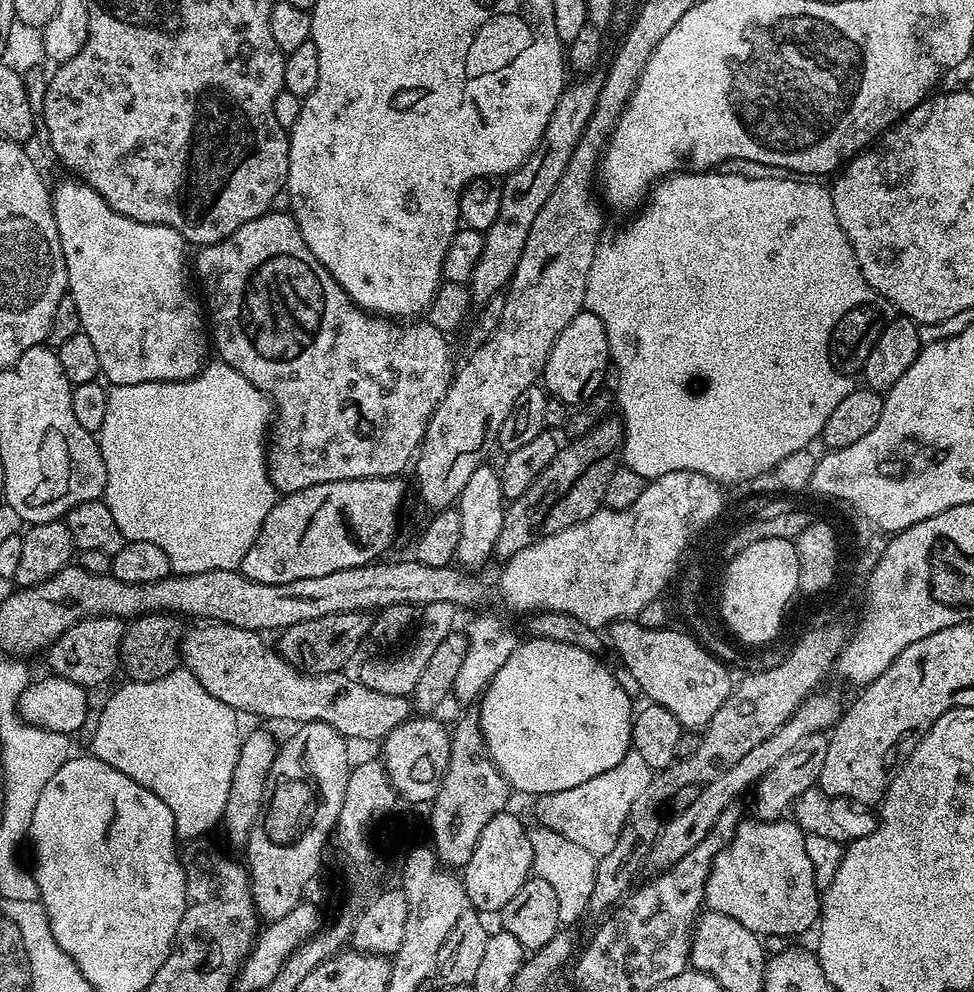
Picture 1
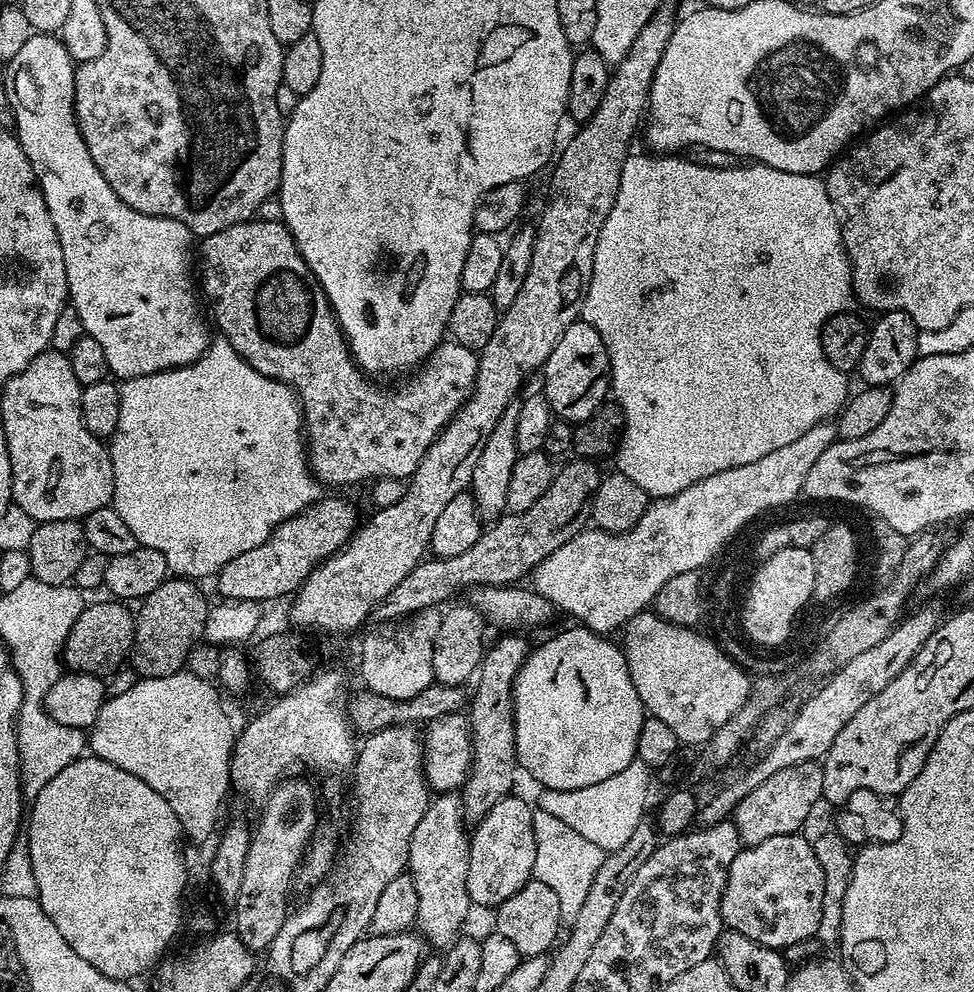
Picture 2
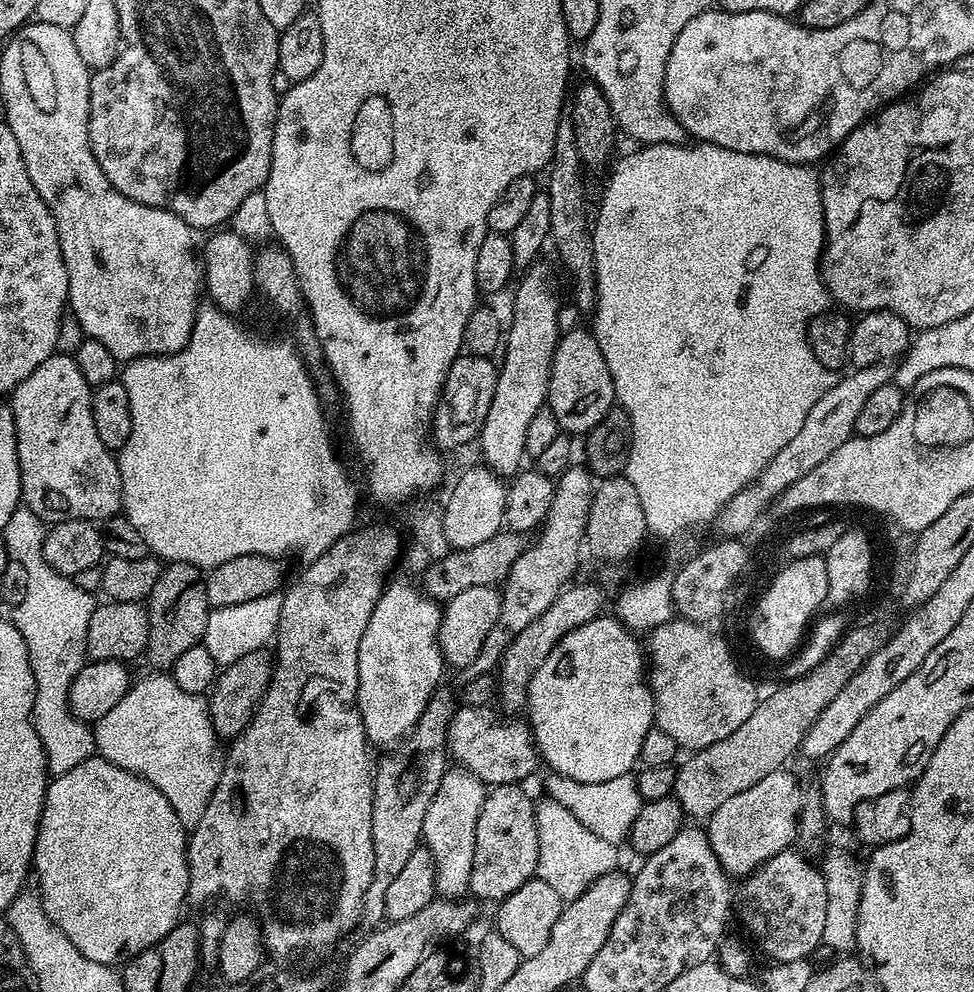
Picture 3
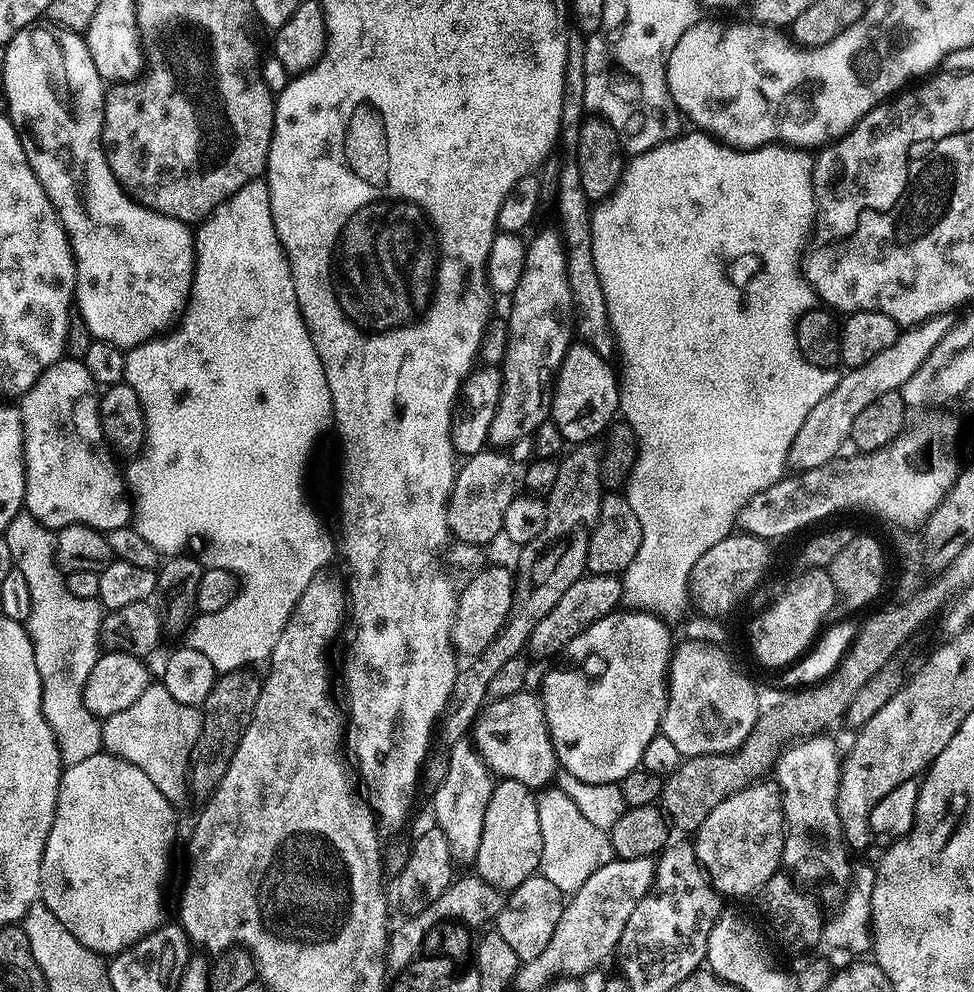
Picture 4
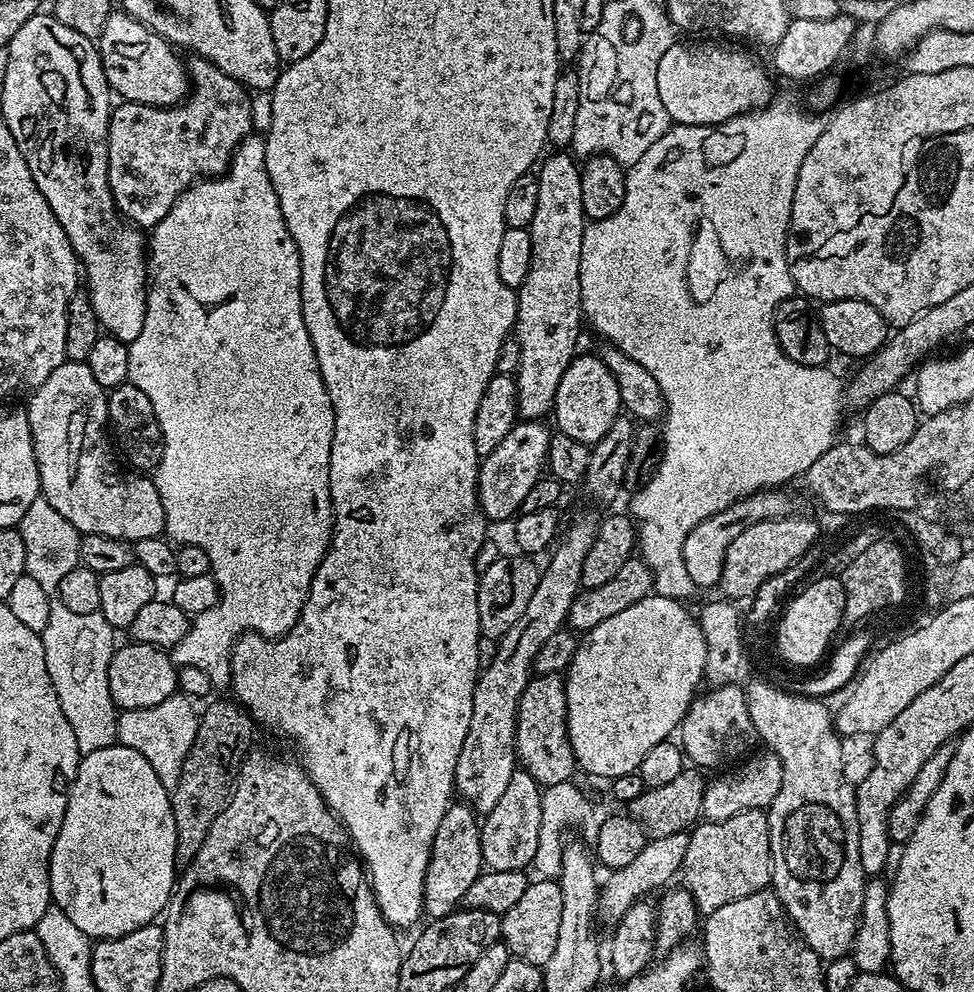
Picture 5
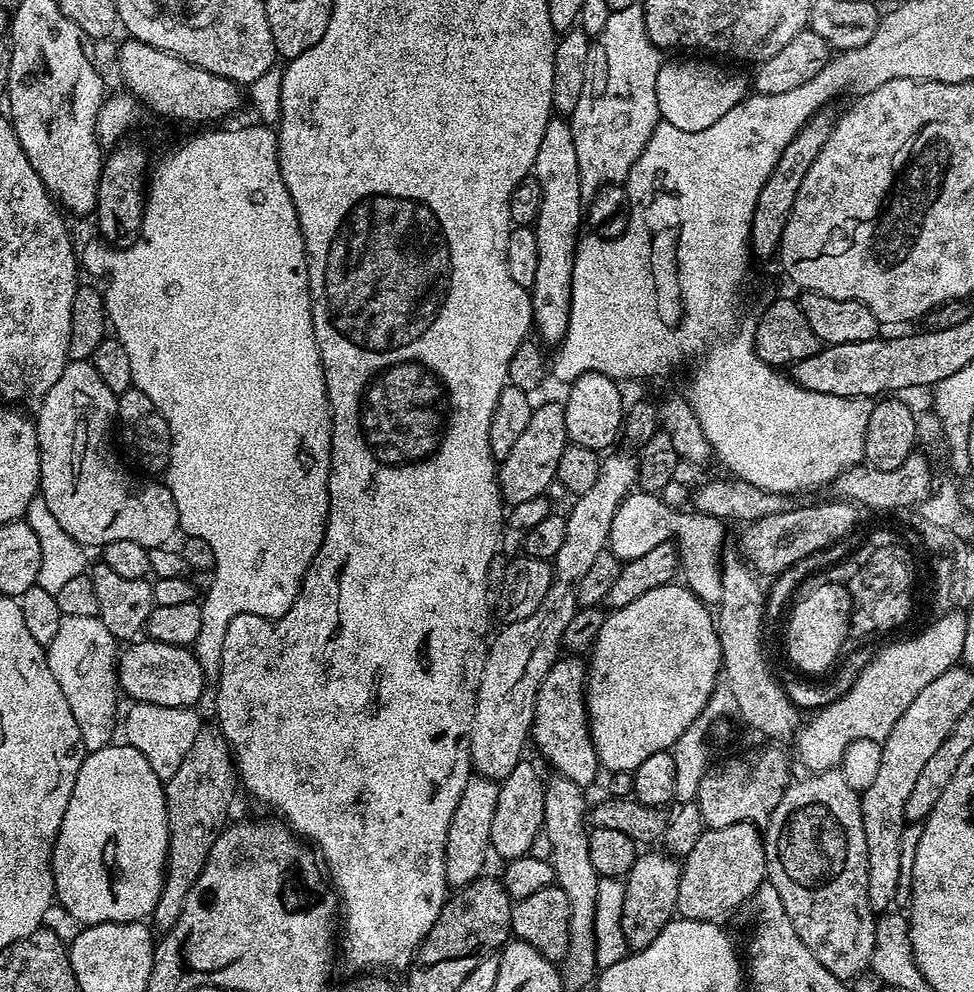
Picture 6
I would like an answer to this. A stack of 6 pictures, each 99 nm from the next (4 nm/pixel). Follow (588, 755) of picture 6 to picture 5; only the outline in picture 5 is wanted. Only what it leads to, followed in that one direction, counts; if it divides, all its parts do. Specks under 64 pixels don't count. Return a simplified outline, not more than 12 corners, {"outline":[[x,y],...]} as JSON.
{"outline":[[563,675],[528,681],[516,707],[519,767],[544,788],[578,772]]}

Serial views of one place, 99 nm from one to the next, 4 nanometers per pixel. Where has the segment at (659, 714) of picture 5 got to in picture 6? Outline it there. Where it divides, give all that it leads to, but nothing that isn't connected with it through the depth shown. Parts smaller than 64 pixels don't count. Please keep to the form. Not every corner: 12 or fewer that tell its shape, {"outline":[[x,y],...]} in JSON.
{"outline":[[680,582],[613,608],[586,664],[588,729],[635,772],[722,676]]}

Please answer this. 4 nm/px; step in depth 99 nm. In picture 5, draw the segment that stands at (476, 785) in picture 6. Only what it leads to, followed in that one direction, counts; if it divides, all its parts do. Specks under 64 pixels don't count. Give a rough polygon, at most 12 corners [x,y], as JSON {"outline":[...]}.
{"outline":[[449,804],[432,839],[425,917],[461,907],[485,867],[470,804]]}

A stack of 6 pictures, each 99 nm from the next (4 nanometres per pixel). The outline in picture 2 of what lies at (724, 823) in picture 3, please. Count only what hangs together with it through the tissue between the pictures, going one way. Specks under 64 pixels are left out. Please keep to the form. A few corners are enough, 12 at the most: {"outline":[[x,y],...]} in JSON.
{"outline":[[823,767],[772,774],[738,802],[745,845],[800,832],[821,803]]}

